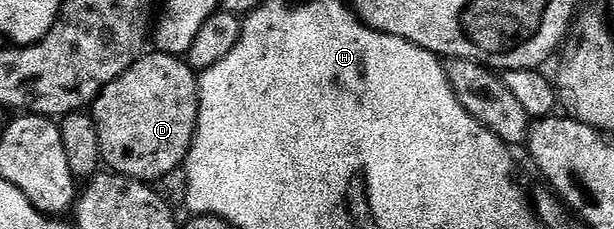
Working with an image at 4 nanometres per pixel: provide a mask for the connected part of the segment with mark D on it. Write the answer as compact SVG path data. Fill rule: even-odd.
M157 50L151 53L151 56L139 55L133 66L124 70L120 78L107 82L92 102L94 126L98 131L98 145L102 155L101 163L105 167L107 164L111 173L143 182L155 182L161 176L166 176L177 168L179 171L185 165L190 143L194 140L196 123L198 76L194 69L185 59Z

